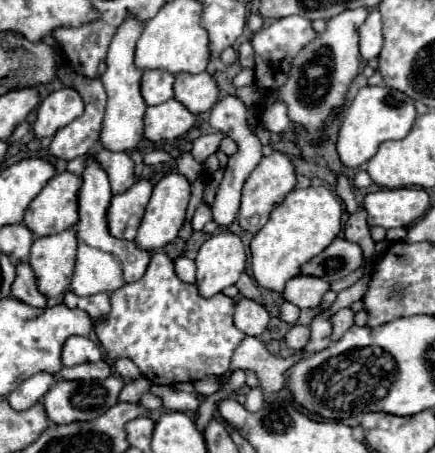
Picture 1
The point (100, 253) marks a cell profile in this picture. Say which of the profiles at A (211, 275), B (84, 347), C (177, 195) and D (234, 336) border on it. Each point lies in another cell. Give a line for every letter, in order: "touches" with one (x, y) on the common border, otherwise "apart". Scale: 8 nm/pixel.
A: apart
B: apart
C: touches (141, 248)
D: touches (135, 280)

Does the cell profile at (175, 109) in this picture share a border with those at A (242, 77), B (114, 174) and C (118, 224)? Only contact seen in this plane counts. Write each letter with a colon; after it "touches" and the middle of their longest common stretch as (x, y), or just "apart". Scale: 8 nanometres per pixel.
A: apart
B: apart
C: apart

